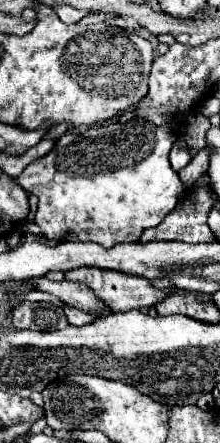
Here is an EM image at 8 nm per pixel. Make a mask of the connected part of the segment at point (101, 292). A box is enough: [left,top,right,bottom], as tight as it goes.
[65,268,177,312]

